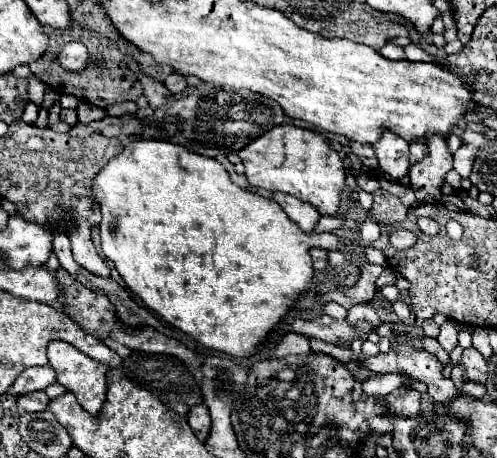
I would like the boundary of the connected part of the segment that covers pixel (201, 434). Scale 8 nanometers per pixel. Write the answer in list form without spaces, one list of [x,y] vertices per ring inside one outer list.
[[[198,404],[198,406],[190,408],[186,418],[188,418],[188,424],[194,430],[194,434],[204,442],[208,432],[210,432],[210,414],[208,414],[208,408],[204,404]]]

